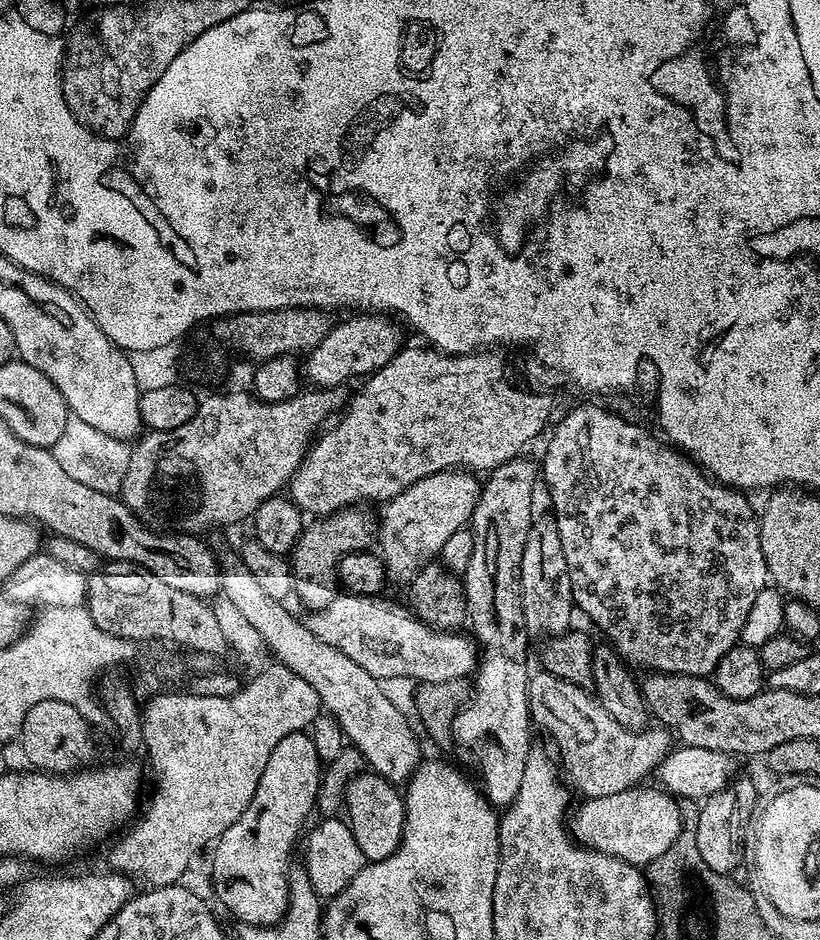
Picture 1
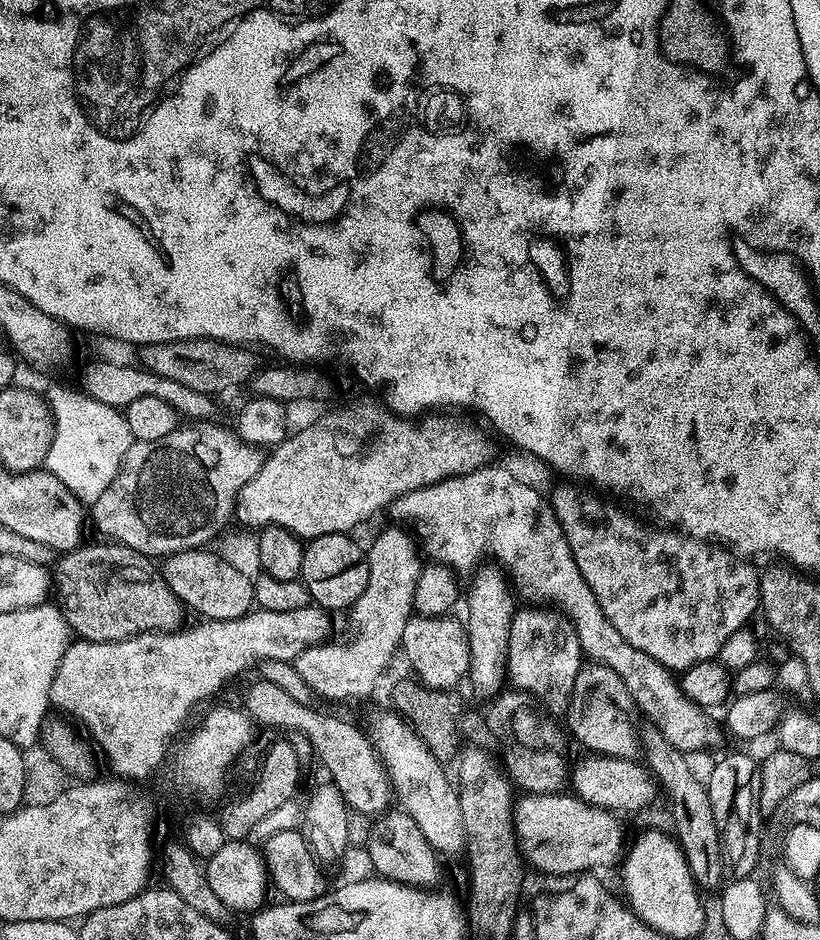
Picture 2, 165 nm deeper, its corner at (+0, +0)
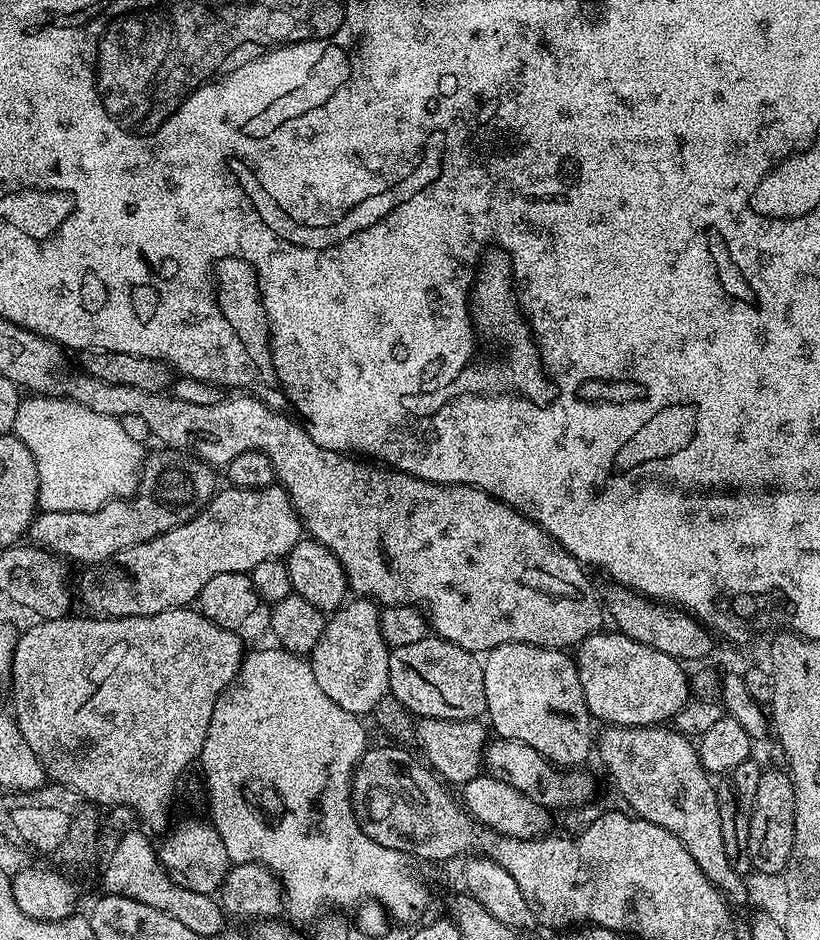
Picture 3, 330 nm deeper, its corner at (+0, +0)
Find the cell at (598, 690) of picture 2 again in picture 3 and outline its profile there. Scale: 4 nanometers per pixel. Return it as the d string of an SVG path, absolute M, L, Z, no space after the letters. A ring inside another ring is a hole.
M608 726L603 730L605 732L598 736L598 756L600 752L600 760L608 767L621 798L629 804L627 807L640 819L670 830L670 834L690 850L690 858L694 858L698 870L715 884L729 905L747 905L745 877L736 872L734 866L730 866L730 858L726 858L717 785L702 766L697 745L672 726Z

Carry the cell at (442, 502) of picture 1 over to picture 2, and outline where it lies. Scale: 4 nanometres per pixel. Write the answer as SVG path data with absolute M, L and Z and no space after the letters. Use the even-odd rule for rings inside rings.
M392 526L386 532L380 532L372 545L367 545L368 581L366 590L362 590L359 598L352 603L348 624L352 627L349 640L325 642L317 647L306 650L299 658L298 667L302 678L306 678L317 697L325 696L328 700L360 700L368 696L380 684L392 655L397 655L400 648L402 630L406 630L406 622L413 616L414 586L418 582L418 574L422 567L422 556L418 551L415 539L403 527Z

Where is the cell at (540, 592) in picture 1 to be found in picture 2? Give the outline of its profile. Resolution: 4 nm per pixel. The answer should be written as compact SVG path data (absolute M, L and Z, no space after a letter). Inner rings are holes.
M524 606L513 614L506 655L506 680L515 691L527 692L533 701L540 703L541 700L545 713L563 717L572 705L574 682L581 667L578 634L567 616L544 606Z

